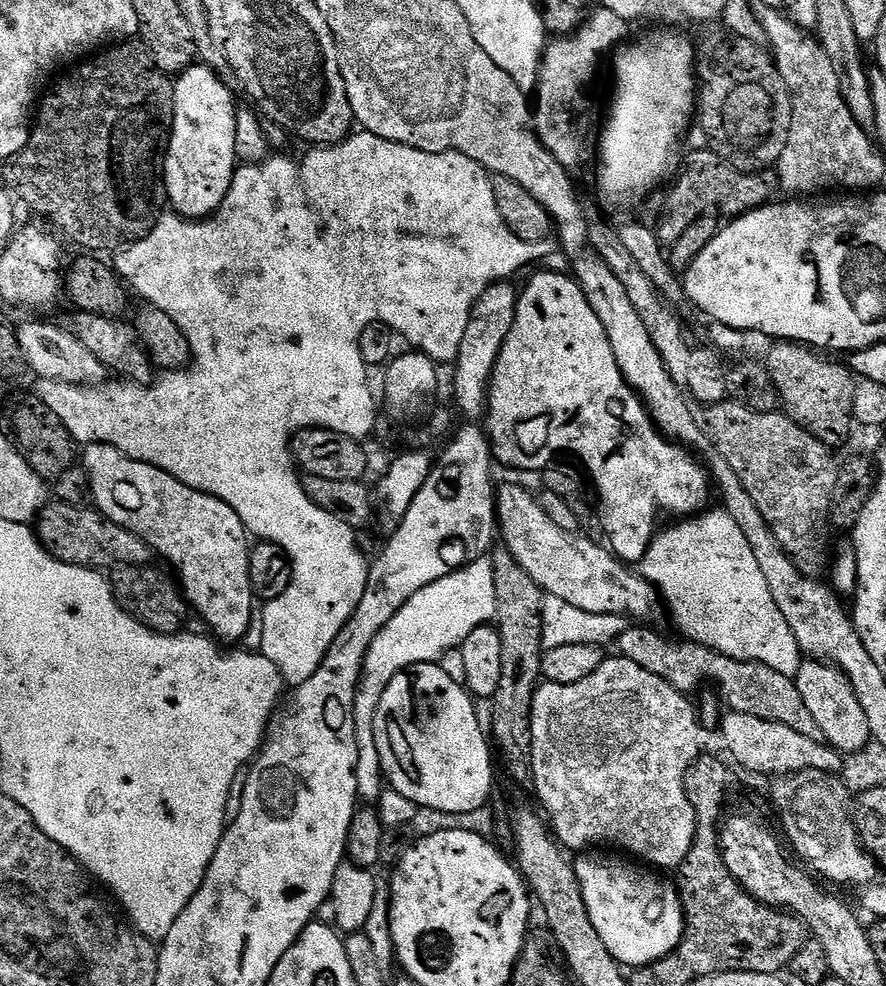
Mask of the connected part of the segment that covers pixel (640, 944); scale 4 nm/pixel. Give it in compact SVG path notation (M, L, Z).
M600 854L577 855L574 863L582 886L582 898L586 902L590 922L594 922L594 930L598 930L598 938L602 938L606 950L610 950L621 966L632 970L646 968L665 959L679 947L686 929L681 889L673 881L672 885L670 881L663 880L660 877L663 875L623 855L596 855Z

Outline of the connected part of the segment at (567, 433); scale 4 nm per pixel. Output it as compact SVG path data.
M540 272L528 285L524 292L519 293L516 301L516 313L514 314L514 324L510 329L509 336L501 348L500 357L493 368L492 379L488 384L487 407L486 407L486 435L491 444L493 457L500 460L508 468L521 468L524 472L536 472L549 467L552 460L559 452L573 452L582 463L588 467L588 472L592 475L592 480L596 483L596 492L600 495L598 500L598 524L608 535L607 547L617 560L623 560L625 564L635 565L646 554L646 550L652 545L652 541L658 531L656 519L660 512L665 512L672 518L691 518L701 510L707 509L708 504L708 484L710 488L710 472L695 460L689 449L671 441L655 424L652 423L651 416L644 406L643 400L637 396L636 391L624 380L624 375L618 370L618 362L614 358L614 350L610 350L610 338L606 338L606 330L602 322L598 322L598 314L590 310L590 302L586 302L586 294L582 294L579 284L571 275L563 276L560 272Z

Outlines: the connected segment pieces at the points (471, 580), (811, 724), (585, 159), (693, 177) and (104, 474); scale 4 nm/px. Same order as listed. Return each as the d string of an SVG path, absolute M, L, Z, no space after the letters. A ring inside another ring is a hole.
M491 559L475 560L465 568L430 582L402 610L386 622L386 626L374 638L364 659L364 672L360 676L360 689L354 702L354 730L358 738L358 794L365 805L372 806L386 789L386 777L382 758L378 754L378 742L374 738L374 718L378 714L378 702L386 694L386 686L399 672L407 672L416 664L443 661L448 651L459 649L474 630L491 625L496 619L498 594L494 582L494 566Z
M630 626L615 640L615 647L620 647L617 648L619 655L642 666L642 670L650 670L650 674L658 674L658 678L666 678L679 692L693 694L703 684L717 684L724 691L723 703L731 711L790 726L790 730L798 730L798 734L806 734L806 738L821 739L818 722L814 722L806 702L802 702L793 677L778 674L778 670L770 670L765 664L735 660L695 642L663 640L654 629L644 627L648 626Z
M597 7L589 11L585 21L575 32L563 37L556 38L545 47L540 62L540 72L536 76L534 89L534 111L532 113L532 126L542 146L551 156L558 158L562 166L569 170L580 168L597 159L598 156L598 128L592 125L592 104L588 101L588 91L596 80L596 71L604 59L611 57L625 43L629 21L618 18L614 10Z
M696 152L689 158L688 165L686 164L687 160L671 185L673 188L668 192L664 213L660 216L658 235L664 246L670 246L675 240L682 238L682 234L686 234L686 229L694 226L698 218L713 214L728 216L724 218L745 216L747 212L762 208L773 199L772 184L767 180L767 175L740 172L733 164L726 163L717 152Z
M89 444L82 452L82 466L90 474L94 486L95 507L108 520L133 532L147 542L157 557L169 560L180 575L178 579L182 595L193 613L197 612L212 627L211 635L217 641L240 640L248 631L253 631L252 583L250 582L250 533L242 518L226 502L216 496L194 490L178 478L166 474L166 470L155 468L141 460L124 456L109 444Z

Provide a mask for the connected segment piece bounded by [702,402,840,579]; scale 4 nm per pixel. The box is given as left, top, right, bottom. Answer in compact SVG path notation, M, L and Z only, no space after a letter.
M723 402L705 407L702 412L702 427L708 434L711 447L738 474L746 494L754 498L762 518L770 526L774 538L782 550L798 566L801 573L809 579L819 579L827 573L832 558L828 550L828 532L834 486L838 482L838 460L832 457L833 449L814 438L804 428L800 428L790 417L775 412L755 412L735 402Z

